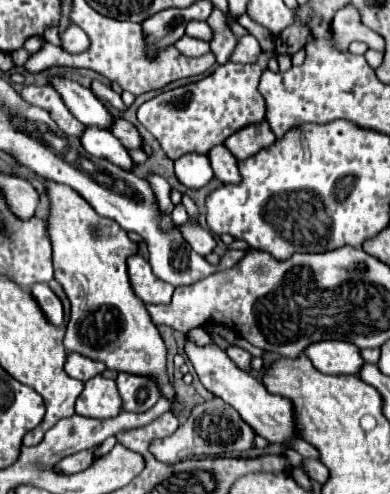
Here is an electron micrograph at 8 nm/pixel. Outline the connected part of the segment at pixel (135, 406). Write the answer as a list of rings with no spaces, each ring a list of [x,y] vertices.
[[[120,372],[116,384],[124,400],[124,410],[130,412],[146,412],[160,398],[158,382],[148,376],[134,376],[134,374]]]

